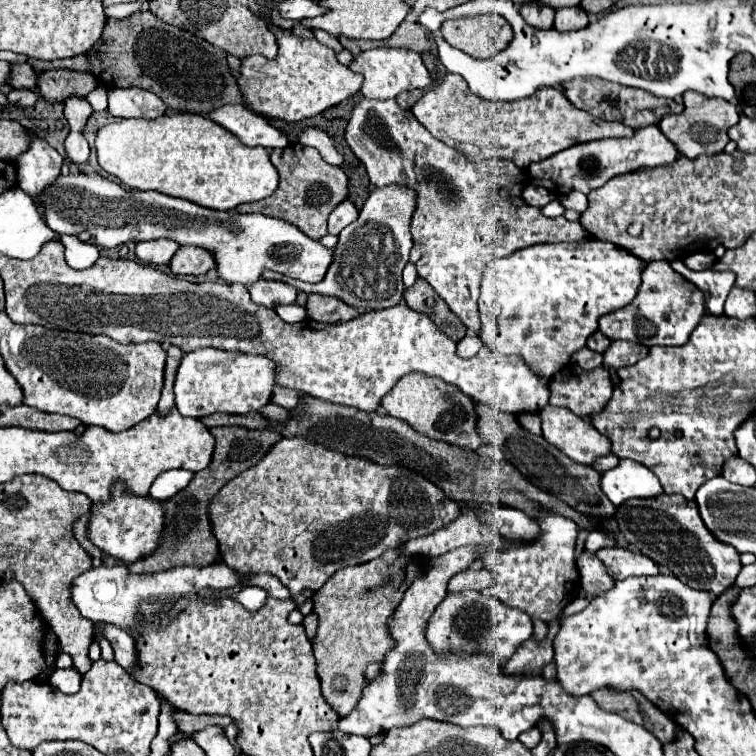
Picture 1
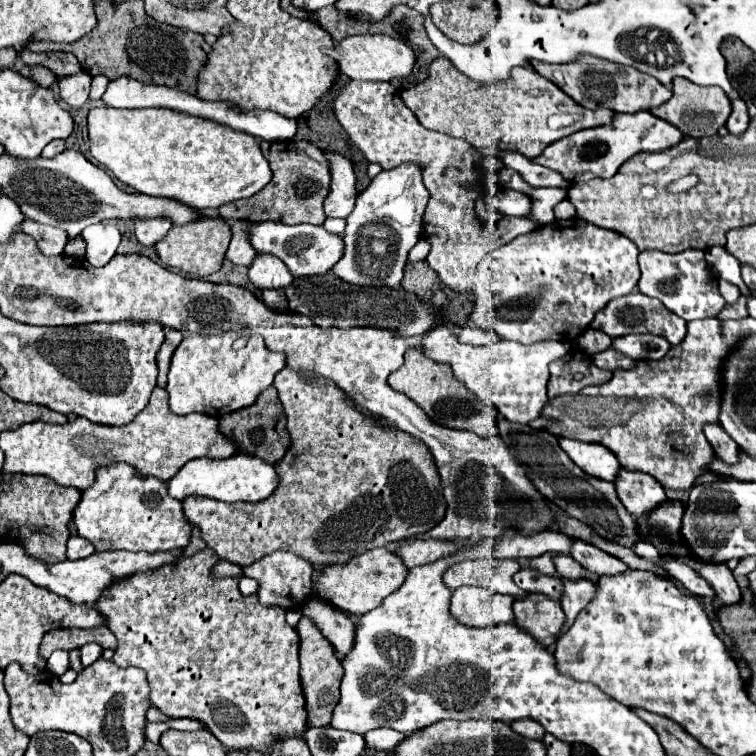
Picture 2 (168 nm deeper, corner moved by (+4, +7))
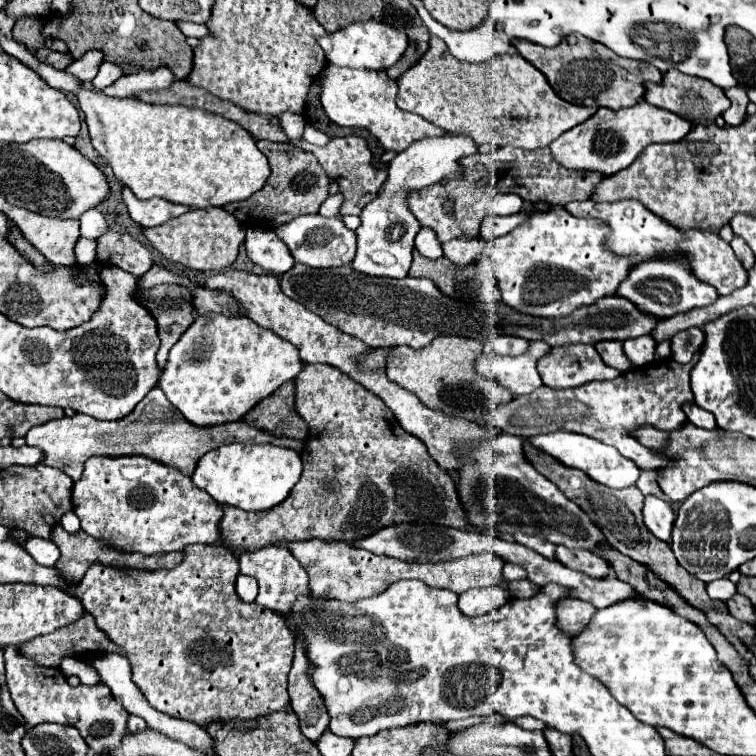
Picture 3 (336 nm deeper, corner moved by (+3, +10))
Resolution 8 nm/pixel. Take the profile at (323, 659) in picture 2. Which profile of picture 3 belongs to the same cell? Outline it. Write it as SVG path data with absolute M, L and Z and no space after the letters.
M296 637L296 657L294 657L294 665L290 669L290 679L288 679L290 705L300 719L300 731L304 733L304 737L316 743L318 737L328 729L330 717L320 693L310 683L308 667L310 663L306 659L304 641L302 637Z

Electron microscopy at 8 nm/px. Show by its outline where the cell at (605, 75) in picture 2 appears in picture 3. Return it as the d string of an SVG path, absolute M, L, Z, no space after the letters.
M570 35L560 41L558 47L542 49L540 45L532 45L528 41L512 41L518 53L528 59L550 83L550 87L568 103L576 105L594 105L594 107L608 107L620 109L636 105L644 97L644 81L658 83L662 73L644 61L624 59L612 53L608 47L586 39L584 35Z

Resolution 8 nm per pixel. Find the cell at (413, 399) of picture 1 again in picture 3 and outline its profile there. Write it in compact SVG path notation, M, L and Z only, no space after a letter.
M438 337L422 349L394 347L386 363L388 379L412 391L426 407L440 409L448 415L458 415L468 421L482 419L492 407L508 403L512 393L496 379L478 377L474 363L484 353L484 341L468 337Z

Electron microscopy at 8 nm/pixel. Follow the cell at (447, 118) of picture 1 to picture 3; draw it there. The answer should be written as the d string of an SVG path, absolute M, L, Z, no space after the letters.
M438 37L430 39L430 47L422 59L406 69L396 83L396 103L402 111L412 111L446 133L468 135L476 145L546 147L564 131L596 113L596 107L578 107L560 99L546 77L520 53L492 57L492 61L484 63L464 63L456 61Z

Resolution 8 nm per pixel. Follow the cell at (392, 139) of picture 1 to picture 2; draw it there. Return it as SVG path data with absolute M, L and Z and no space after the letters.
M351 80L335 98L333 110L339 124L349 134L349 140L361 150L367 162L381 164L383 170L391 170L407 162L413 162L421 168L423 184L431 194L423 214L423 238L431 242L427 262L439 276L439 280L453 292L471 292L475 270L477 280L487 282L477 264L481 264L481 260L491 250L543 226L529 216L497 214L499 220L491 220L489 236L485 236L485 222L479 216L477 200L483 192L479 168L483 166L487 156L461 138L451 138L447 134L423 128L413 112L403 104L399 90L393 84Z

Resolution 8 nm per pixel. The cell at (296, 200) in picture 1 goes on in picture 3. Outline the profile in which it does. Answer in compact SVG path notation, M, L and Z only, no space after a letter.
M258 141L256 145L268 157L272 173L264 189L260 189L260 193L254 193L252 197L248 197L248 201L242 203L228 203L224 209L232 213L244 227L264 227L264 229L276 229L278 225L284 225L298 215L318 213L320 205L328 197L328 177L320 167L320 163L316 161L316 157L290 143Z

